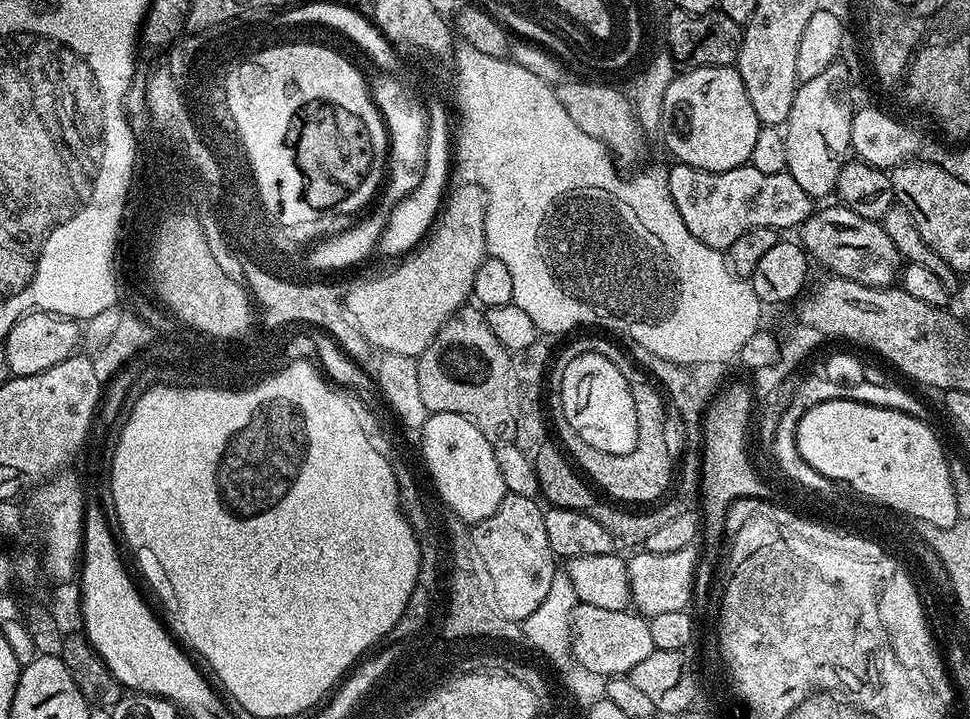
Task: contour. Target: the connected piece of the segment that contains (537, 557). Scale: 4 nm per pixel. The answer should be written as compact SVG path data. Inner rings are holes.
M505 494L498 502L498 510L490 518L479 520L471 529L474 547L480 549L482 561L490 570L495 587L495 598L503 616L522 622L538 610L538 605L546 599L550 582L558 571L557 557L552 555L550 541L546 539L545 509L536 498L522 498L522 494Z

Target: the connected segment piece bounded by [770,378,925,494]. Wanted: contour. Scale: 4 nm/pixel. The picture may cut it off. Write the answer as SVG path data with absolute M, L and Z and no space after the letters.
M867 378L859 382L858 385L843 385L841 382L830 381L829 384L812 384L812 388L801 388L798 384L797 393L794 394L794 398L786 406L785 412L778 421L777 433L774 434L770 455L776 459L777 466L801 489L806 490L810 484L816 484L816 487L812 490L816 494L824 492L820 487L820 477L823 475L818 474L818 470L810 467L806 462L806 458L802 458L802 454L794 450L794 437L798 430L798 422L802 422L806 410L810 410L813 404L818 404L822 400L853 400L863 404L873 404L879 408L889 408L895 412L904 412L907 416L923 417L925 415L923 402L915 400L906 389L895 388L892 384L875 384L872 378Z

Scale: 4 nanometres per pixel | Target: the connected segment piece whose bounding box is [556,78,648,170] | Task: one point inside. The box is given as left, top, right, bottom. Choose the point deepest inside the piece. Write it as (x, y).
(603, 112)

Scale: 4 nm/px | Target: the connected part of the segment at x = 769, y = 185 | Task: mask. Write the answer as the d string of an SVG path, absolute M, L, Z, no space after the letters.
M676 162L673 165L668 168L668 185L674 206L678 206L686 230L711 248L727 250L742 234L759 228L796 230L812 217L814 197L806 194L787 171L762 174L762 170L745 166L725 172L707 172L689 164Z

